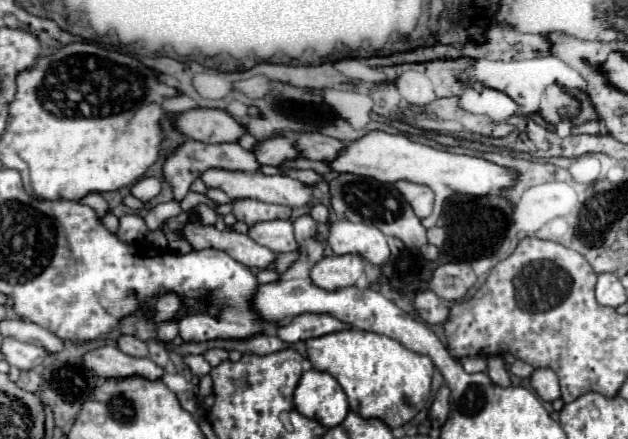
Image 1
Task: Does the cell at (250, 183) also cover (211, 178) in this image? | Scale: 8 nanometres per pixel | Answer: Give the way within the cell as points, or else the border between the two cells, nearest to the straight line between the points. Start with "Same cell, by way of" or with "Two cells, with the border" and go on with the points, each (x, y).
Same cell, by way of (230, 181)

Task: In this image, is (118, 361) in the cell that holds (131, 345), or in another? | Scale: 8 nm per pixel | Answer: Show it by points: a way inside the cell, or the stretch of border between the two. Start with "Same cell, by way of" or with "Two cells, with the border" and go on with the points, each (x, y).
Two cells, with the border (117, 347), (120, 350), (122, 350), (122, 352), (125, 352), (126, 354), (129, 354), (130, 356), (136, 358), (148, 357)

